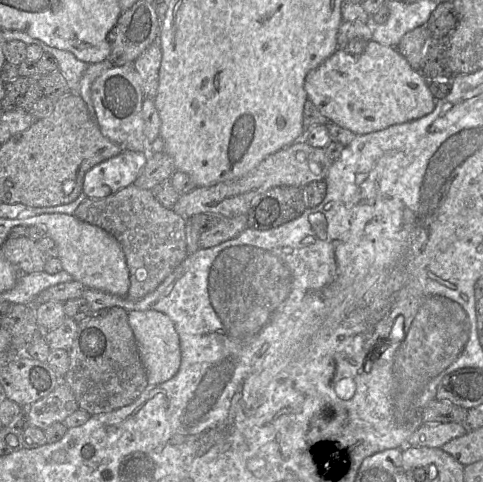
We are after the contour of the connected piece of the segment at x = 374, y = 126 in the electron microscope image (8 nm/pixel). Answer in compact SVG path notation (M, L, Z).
M370 40L354 55L338 48L322 64L308 72L304 89L308 100L329 122L356 135L363 135L430 114L436 100L428 83L396 47Z

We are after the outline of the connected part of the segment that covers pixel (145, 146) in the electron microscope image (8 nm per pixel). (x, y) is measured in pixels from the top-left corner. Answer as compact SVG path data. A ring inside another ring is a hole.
M133 64L113 66L104 71L91 86L94 118L102 132L123 150L148 153L150 144L144 134L142 103L144 94Z

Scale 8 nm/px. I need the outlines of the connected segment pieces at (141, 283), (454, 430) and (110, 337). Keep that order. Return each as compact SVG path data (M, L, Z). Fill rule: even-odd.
M131 184L104 198L87 197L73 214L81 221L102 228L120 243L129 271L130 286L126 295L129 300L139 300L153 292L188 256L185 238L186 219L176 214L172 209L162 206L150 189L141 189L135 184Z
M423 423L409 437L406 447L441 448L445 443L463 436L466 432L462 423Z
M112 307L78 322L74 342L68 351L69 367L61 381L70 388L79 409L90 416L131 404L148 385L127 314L122 308Z

